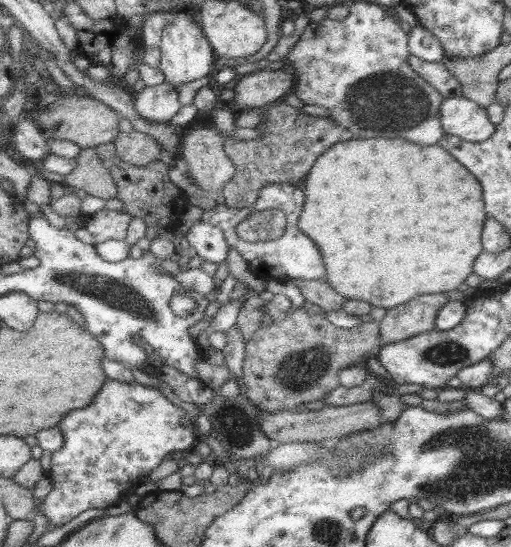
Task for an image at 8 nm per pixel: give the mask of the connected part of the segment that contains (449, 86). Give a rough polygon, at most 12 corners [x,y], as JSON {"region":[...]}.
{"region":[[412,55],[410,62],[446,99],[462,85],[442,62]]}

